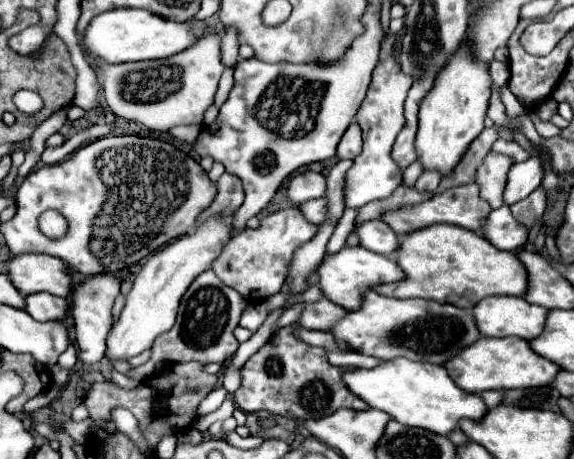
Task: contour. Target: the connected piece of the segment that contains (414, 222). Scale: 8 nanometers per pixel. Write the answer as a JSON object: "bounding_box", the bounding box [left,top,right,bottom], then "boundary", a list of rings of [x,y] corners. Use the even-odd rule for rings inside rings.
{"bounding_box":[381,183,491,237],"boundary":[[[471,183],[471,185],[461,185],[461,187],[453,187],[453,189],[447,189],[445,193],[429,199],[429,201],[423,201],[415,207],[405,207],[405,209],[397,209],[397,211],[391,211],[387,215],[383,215],[381,219],[391,225],[391,229],[401,235],[401,237],[407,237],[409,233],[421,229],[421,227],[431,227],[431,225],[437,225],[437,223],[449,223],[449,225],[459,225],[459,227],[465,227],[465,229],[471,229],[471,231],[481,231],[483,227],[483,221],[487,219],[487,215],[491,213],[491,207],[487,205],[487,201],[483,201],[479,197],[479,185],[477,183]]]}

